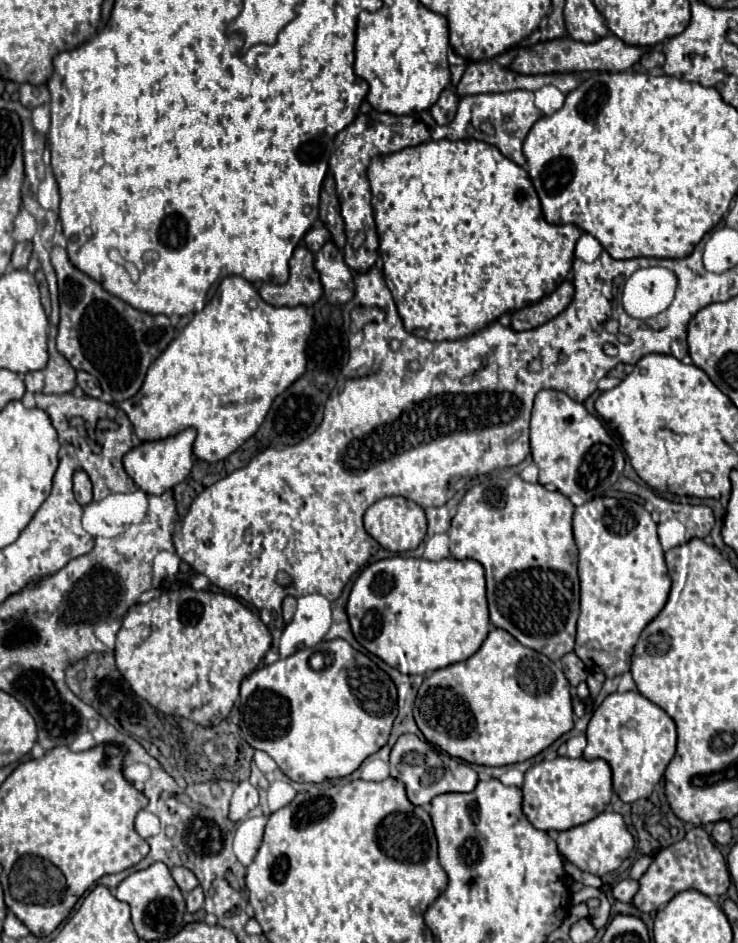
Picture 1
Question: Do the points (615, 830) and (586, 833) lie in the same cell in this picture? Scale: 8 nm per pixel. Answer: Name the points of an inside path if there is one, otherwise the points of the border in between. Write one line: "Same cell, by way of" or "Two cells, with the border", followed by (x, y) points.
Same cell, by way of (614, 829)

